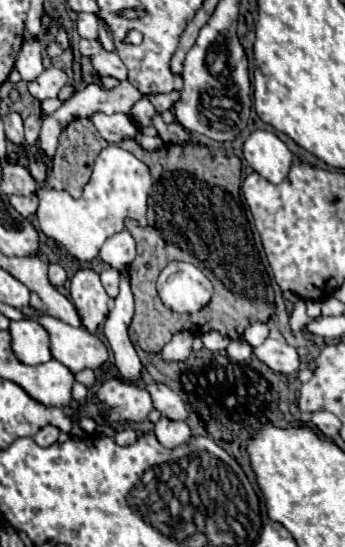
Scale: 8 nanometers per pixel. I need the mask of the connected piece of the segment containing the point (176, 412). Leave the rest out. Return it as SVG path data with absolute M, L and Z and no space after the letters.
M151 382L151 384L145 384L145 390L151 394L155 410L159 410L163 416L167 416L171 420L185 420L187 418L187 410L185 410L183 400L173 390L169 390L165 384Z

